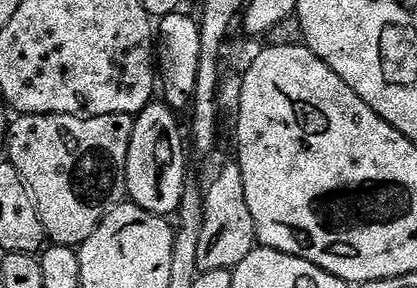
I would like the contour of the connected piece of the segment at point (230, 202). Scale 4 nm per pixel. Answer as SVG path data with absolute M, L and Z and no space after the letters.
M239 163L224 164L216 181L204 192L204 221L198 238L198 269L200 272L210 270L229 270L237 268L257 247L254 214L246 203L246 186L242 186L242 170Z

